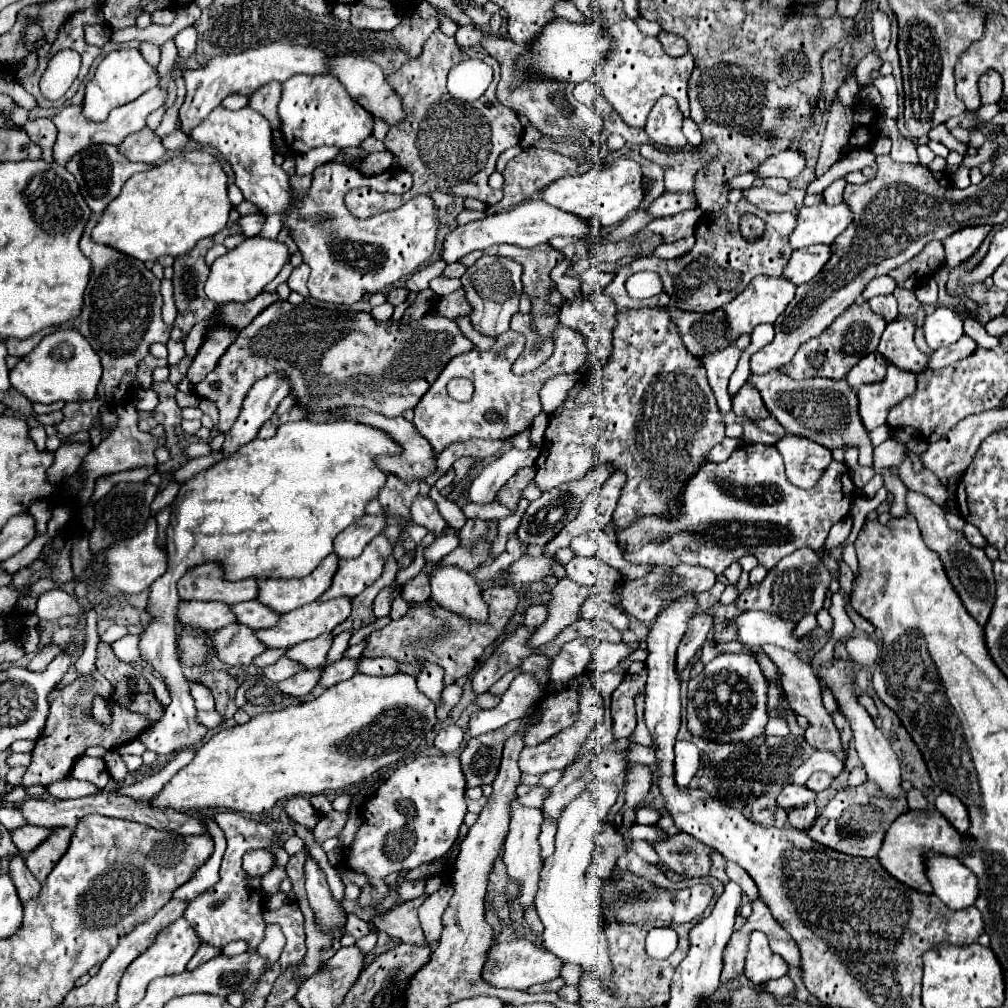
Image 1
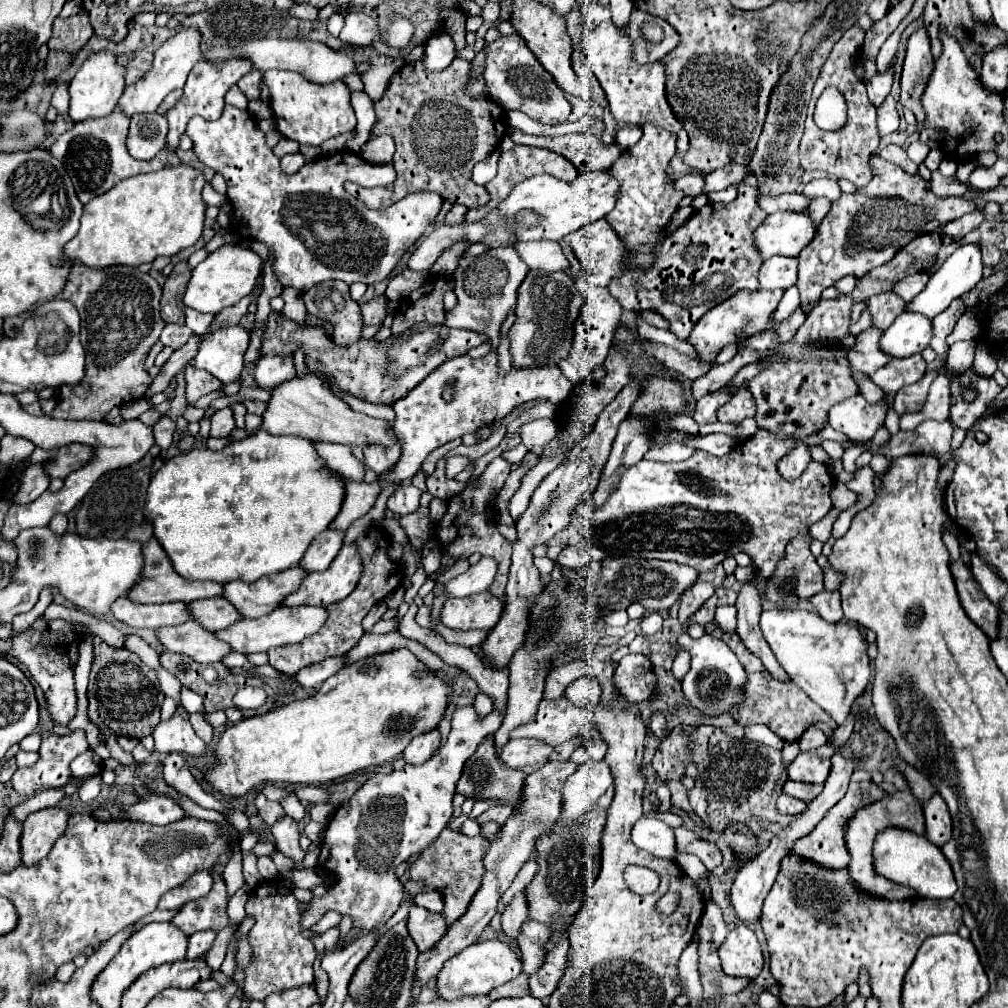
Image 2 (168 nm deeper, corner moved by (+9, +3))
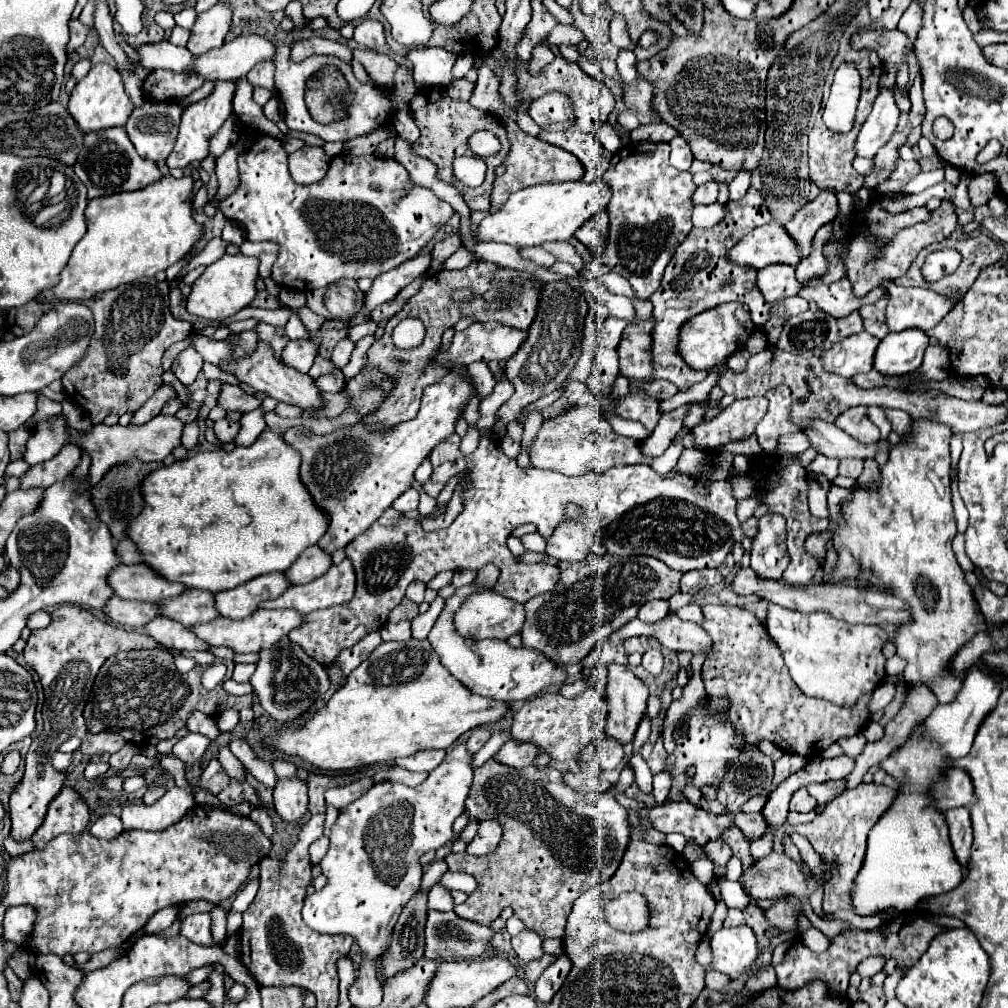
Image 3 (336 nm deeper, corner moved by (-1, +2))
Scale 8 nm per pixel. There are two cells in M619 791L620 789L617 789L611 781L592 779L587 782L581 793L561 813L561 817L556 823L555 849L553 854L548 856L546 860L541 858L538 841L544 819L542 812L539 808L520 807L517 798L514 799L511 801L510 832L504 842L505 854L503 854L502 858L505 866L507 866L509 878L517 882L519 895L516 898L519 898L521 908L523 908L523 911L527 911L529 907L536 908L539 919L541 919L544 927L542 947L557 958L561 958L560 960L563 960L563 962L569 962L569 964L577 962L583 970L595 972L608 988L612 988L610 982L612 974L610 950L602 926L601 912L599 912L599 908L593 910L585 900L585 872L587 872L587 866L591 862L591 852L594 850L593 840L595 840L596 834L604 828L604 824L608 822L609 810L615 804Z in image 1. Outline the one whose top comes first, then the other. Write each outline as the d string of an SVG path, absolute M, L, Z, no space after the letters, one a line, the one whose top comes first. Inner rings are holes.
M590 780L568 804L556 823L555 849L543 862L534 908L544 927L542 947L563 962L577 962L583 970L595 972L602 983L612 988L612 967L608 940L603 930L599 908L593 910L585 900L585 872L594 850L593 840L606 824L609 810L620 789L611 781Z
M517 798L511 801L511 821L510 832L504 842L505 854L503 854L503 862L505 863L507 874L511 880L517 882L519 888L519 902L523 911L527 908L534 907L535 896L539 888L540 872L543 868L543 862L540 855L540 844L538 841L543 825L543 814L539 808L520 807Z

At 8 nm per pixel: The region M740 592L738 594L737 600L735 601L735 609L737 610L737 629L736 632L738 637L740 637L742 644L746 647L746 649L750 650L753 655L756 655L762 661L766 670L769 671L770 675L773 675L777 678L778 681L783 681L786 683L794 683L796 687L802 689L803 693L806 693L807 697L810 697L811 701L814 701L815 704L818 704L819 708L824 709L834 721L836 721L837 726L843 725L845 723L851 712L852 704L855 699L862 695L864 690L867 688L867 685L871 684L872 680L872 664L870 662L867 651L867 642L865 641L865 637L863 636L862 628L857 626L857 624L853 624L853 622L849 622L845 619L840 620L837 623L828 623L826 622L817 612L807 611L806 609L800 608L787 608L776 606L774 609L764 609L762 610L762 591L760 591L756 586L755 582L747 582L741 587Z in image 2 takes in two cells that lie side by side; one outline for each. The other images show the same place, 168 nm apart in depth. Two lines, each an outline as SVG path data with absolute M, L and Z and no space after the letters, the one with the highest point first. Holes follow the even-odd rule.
M747 582L741 587L735 609L737 610L737 629L742 644L762 661L770 675L777 678L778 681L786 683L791 682L785 669L778 664L774 652L768 646L766 639L762 636L759 627L759 618L762 614L762 591L756 586L755 582Z
M776 606L774 609L764 609L759 618L759 627L762 636L766 639L768 646L774 652L778 664L785 669L791 682L802 689L811 701L824 709L837 726L845 723L851 712L855 699L862 695L867 685L872 680L872 664L867 651L867 642L863 636L862 628L845 619L837 623L826 622L817 612L807 611L800 608L787 608Z

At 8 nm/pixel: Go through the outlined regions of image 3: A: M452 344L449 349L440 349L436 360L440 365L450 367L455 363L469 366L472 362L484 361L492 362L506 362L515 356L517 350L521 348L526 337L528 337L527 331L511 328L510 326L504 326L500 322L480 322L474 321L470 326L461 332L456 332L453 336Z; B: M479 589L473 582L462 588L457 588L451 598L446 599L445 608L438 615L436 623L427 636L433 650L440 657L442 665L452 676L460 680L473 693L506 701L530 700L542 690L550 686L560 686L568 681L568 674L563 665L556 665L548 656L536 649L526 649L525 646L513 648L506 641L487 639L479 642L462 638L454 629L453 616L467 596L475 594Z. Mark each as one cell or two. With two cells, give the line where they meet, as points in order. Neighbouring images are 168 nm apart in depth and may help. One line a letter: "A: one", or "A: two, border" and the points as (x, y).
A: one
B: one

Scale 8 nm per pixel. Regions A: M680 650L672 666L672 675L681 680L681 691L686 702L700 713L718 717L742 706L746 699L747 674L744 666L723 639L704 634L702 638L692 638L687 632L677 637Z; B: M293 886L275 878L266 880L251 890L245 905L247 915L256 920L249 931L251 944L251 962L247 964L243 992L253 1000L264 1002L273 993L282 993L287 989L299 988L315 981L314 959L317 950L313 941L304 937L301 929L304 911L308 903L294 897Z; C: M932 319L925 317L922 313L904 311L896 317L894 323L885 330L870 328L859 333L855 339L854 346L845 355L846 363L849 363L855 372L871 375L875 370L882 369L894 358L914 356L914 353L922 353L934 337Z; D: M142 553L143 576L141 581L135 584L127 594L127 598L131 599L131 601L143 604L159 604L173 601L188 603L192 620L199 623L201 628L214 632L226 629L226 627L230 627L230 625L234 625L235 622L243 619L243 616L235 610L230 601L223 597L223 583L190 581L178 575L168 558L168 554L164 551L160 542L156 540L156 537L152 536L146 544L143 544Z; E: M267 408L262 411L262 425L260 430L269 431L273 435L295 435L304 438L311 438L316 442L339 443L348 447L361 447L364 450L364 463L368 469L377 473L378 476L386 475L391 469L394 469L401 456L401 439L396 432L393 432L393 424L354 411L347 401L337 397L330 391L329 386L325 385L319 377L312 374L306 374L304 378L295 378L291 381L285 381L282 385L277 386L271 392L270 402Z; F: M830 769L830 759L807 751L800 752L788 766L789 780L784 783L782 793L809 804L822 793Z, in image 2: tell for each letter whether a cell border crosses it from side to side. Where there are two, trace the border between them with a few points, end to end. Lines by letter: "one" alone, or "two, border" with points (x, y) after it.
A: two, border (681, 648), (684, 648), (691, 657), (689, 668), (681, 680)
B: one
C: two, border (884, 330), (879, 337), (878, 346), (888, 355), (895, 357)
D: two, border (222, 596), (200, 598), (193, 600), (189, 604)
E: two, border (400, 445), (394, 444), (385, 448), (371, 444), (363, 449)
F: two, border (789, 780), (806, 782), (822, 784)

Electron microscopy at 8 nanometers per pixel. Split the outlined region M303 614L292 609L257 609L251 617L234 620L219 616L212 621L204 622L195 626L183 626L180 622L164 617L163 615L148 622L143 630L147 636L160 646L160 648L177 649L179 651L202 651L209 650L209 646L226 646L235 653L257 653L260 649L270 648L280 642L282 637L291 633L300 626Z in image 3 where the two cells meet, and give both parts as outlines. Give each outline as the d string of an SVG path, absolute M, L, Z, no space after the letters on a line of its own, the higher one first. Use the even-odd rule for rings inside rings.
M257 609L252 613L251 617L234 620L233 618L225 618L219 616L212 621L204 622L199 625L189 626L193 634L200 638L209 646L226 646L231 648L235 653L257 653L260 649L270 648L280 642L282 637L291 633L300 626L303 620L303 614L299 614L292 609Z
M163 615L148 622L143 630L147 636L160 646L160 648L177 649L179 651L209 650L209 644L196 637L187 626L180 622L164 617Z

